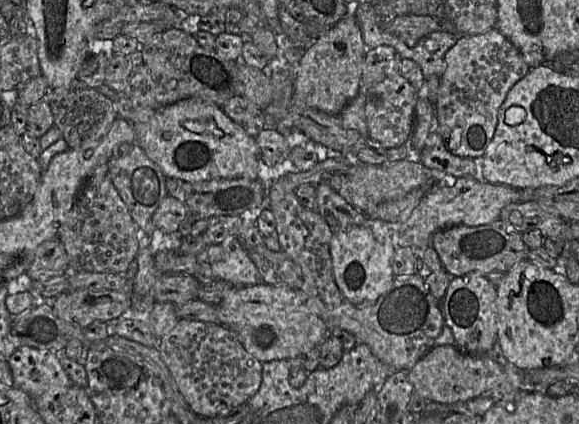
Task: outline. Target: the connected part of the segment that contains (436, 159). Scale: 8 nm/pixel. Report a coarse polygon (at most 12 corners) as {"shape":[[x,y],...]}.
{"shape":[[436,130],[416,158],[425,167],[456,178],[482,176],[482,157],[453,155]]}

